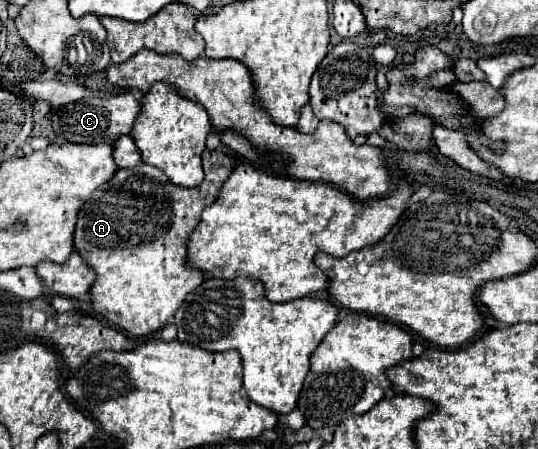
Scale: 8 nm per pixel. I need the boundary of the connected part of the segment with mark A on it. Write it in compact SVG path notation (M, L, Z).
M205 149L201 159L205 179L199 187L191 191L173 185L161 169L145 163L129 169L117 169L113 179L109 179L109 183L93 191L93 195L87 199L87 203L83 203L77 215L73 247L85 259L85 263L95 271L95 283L89 291L91 305L101 317L105 317L109 323L121 327L133 337L143 337L159 331L167 323L167 319L175 315L177 307L181 307L185 295L201 285L201 271L185 267L185 255L187 255L185 245L191 231L197 227L203 207L215 201L221 185L233 171L231 159L221 151Z

